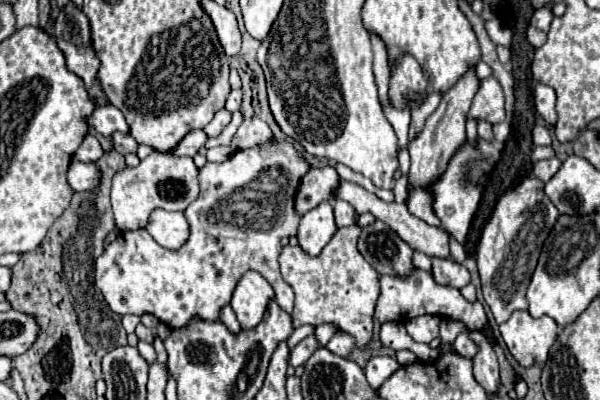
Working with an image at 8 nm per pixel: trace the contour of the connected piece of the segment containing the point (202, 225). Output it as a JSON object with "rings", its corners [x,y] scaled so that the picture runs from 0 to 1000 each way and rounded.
{"rings":[[[452,348],[452,353],[445,353],[445,358],[438,358],[438,363],[428,363],[428,368],[415,368],[415,373],[392,378],[392,383],[388,383],[378,403],[372,403],[372,408],[342,408],[342,413],[332,423],[332,438],[328,438],[328,443],[332,443],[332,463],[335,463],[335,483],[332,483],[332,493],[307,528],[307,538],[312,538],[312,553],[315,553],[315,563],[318,563],[318,588],[315,588],[312,608],[308,608],[302,623],[295,623],[295,628],[282,628],[282,623],[262,613],[262,608],[255,603],[255,593],[252,593],[242,573],[225,573],[225,578],[198,583],[192,603],[185,603],[182,613],[175,613],[172,638],[168,638],[168,643],[162,648],[162,658],[158,658],[158,718],[172,733],[178,763],[182,763],[192,783],[198,783],[198,788],[212,788],[212,783],[215,783],[215,788],[242,788],[242,783],[248,783],[248,788],[258,788],[268,808],[282,813],[285,823],[305,823],[305,818],[312,818],[315,803],[322,803],[322,798],[365,808],[365,803],[368,803],[368,798],[365,798],[365,783],[368,783],[368,773],[372,773],[375,763],[382,763],[395,703],[405,693],[408,678],[418,678],[418,673],[422,673],[422,678],[432,678],[445,703],[452,703],[452,718],[455,718],[455,728],[458,728],[462,763],[465,763],[472,778],[485,783],[485,778],[488,778],[488,728],[485,728],[485,718],[472,703],[472,693],[468,693],[468,683],[465,683],[462,643],[465,643],[465,628],[468,628],[468,608],[465,608],[465,603],[468,603],[472,593],[488,593],[488,588],[495,588],[495,568],[498,568],[502,543],[498,543],[495,528],[492,528],[492,483],[495,483],[495,473],[498,473],[502,448],[505,448],[512,433],[515,433],[515,408],[512,408],[512,398],[508,398],[485,358],[478,358],[478,353],[462,353],[462,348]]]}

